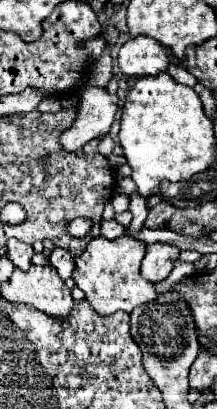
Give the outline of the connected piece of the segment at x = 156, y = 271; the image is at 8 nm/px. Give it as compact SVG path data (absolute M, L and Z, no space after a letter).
M162 242L148 244L146 256L144 256L142 266L140 266L142 278L146 278L148 282L164 280L172 272L174 262L178 258L178 252L180 250L176 246L170 246L170 244L162 244Z

